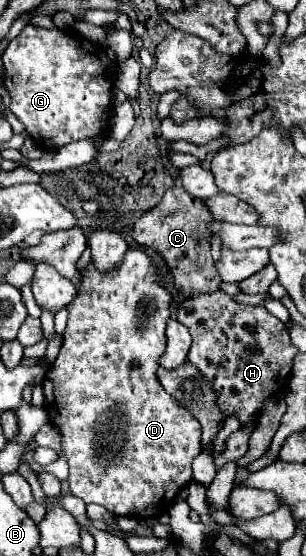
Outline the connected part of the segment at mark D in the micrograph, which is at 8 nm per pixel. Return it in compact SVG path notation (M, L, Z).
M130 247L122 259L120 265L116 265L110 271L98 271L96 265L90 261L84 269L78 269L80 275L80 289L76 299L66 307L68 309L68 325L64 331L64 343L60 349L58 359L54 361L54 365L50 365L44 381L42 381L42 389L44 389L44 409L50 415L52 425L56 425L62 433L62 447L70 465L70 491L72 495L80 497L86 505L88 503L98 503L102 507L106 507L108 511L116 513L116 515L126 515L126 517L158 517L156 513L150 511L158 511L164 505L164 511L172 505L174 497L178 495L178 491L192 479L192 459L202 451L200 447L200 435L202 435L202 427L200 423L192 417L192 413L188 413L182 405L178 405L178 401L174 401L174 397L170 397L164 387L160 385L156 371L158 371L158 359L164 355L166 351L166 321L170 319L170 303L172 303L172 295L166 289L166 285L162 283L160 275L158 275L158 265L140 249L140 247Z

